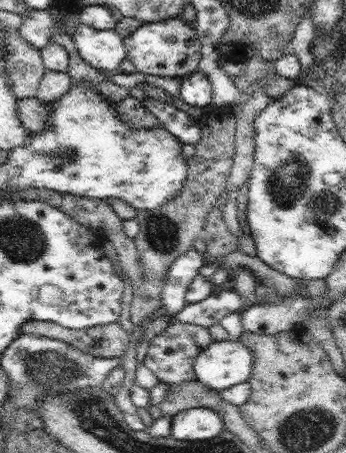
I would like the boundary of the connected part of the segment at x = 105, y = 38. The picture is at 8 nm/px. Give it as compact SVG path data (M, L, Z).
M77 23L73 36L80 57L99 71L120 70L121 63L126 59L124 40L115 29L97 30L85 23Z

